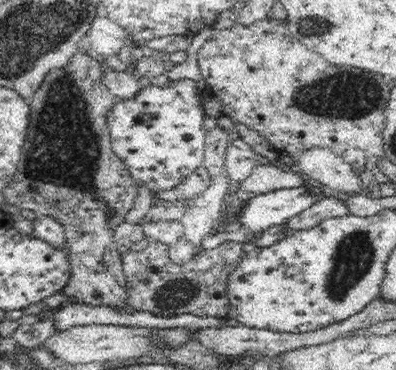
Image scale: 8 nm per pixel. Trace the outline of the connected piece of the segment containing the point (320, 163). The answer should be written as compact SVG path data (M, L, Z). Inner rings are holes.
M311 148L299 155L294 161L294 168L307 175L329 190L342 196L363 195L363 182L358 173L340 156L320 148Z

